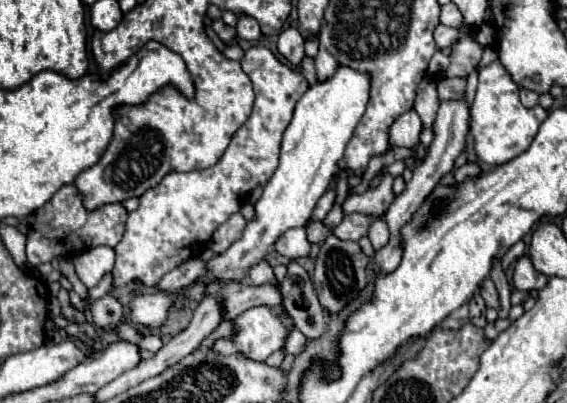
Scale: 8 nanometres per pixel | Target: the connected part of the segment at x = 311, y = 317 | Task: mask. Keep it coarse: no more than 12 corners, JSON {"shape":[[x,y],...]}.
{"shape":[[297,261],[281,281],[285,311],[305,337],[325,331],[311,277]]}

